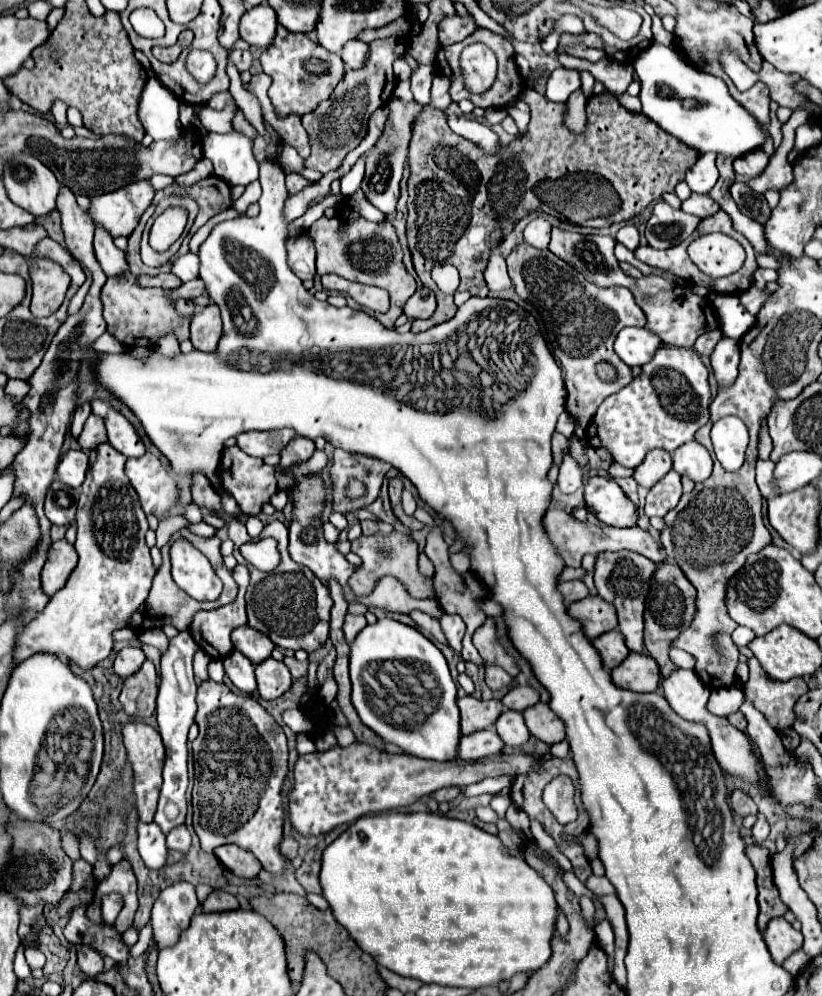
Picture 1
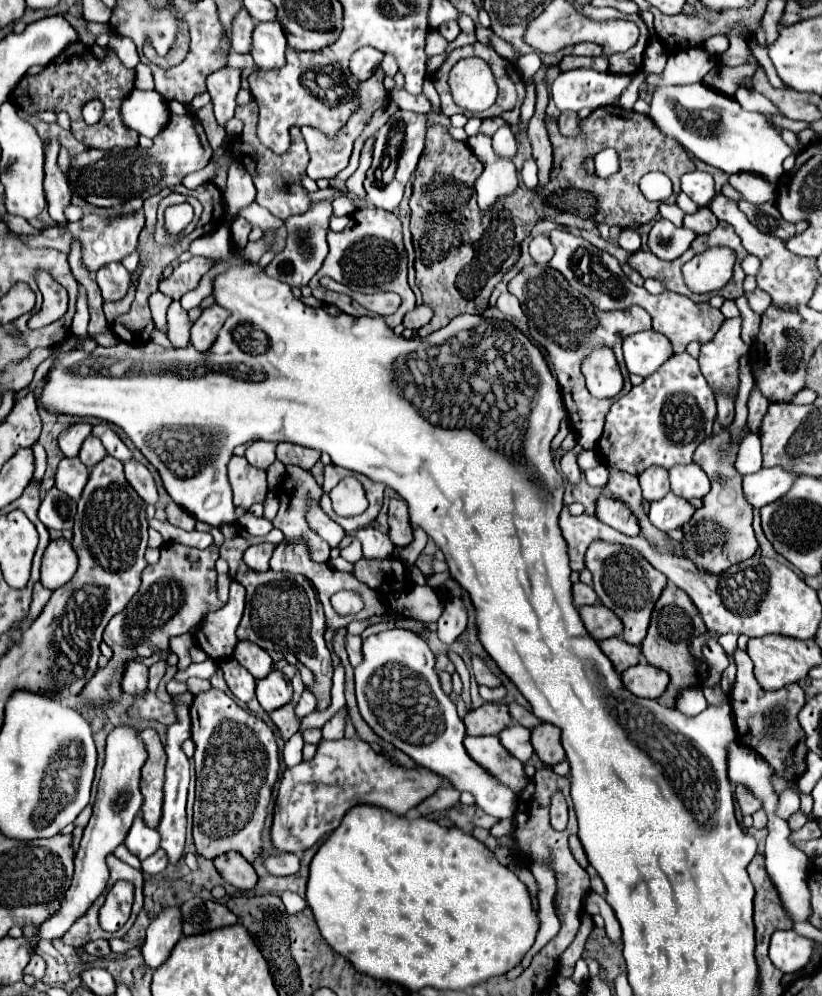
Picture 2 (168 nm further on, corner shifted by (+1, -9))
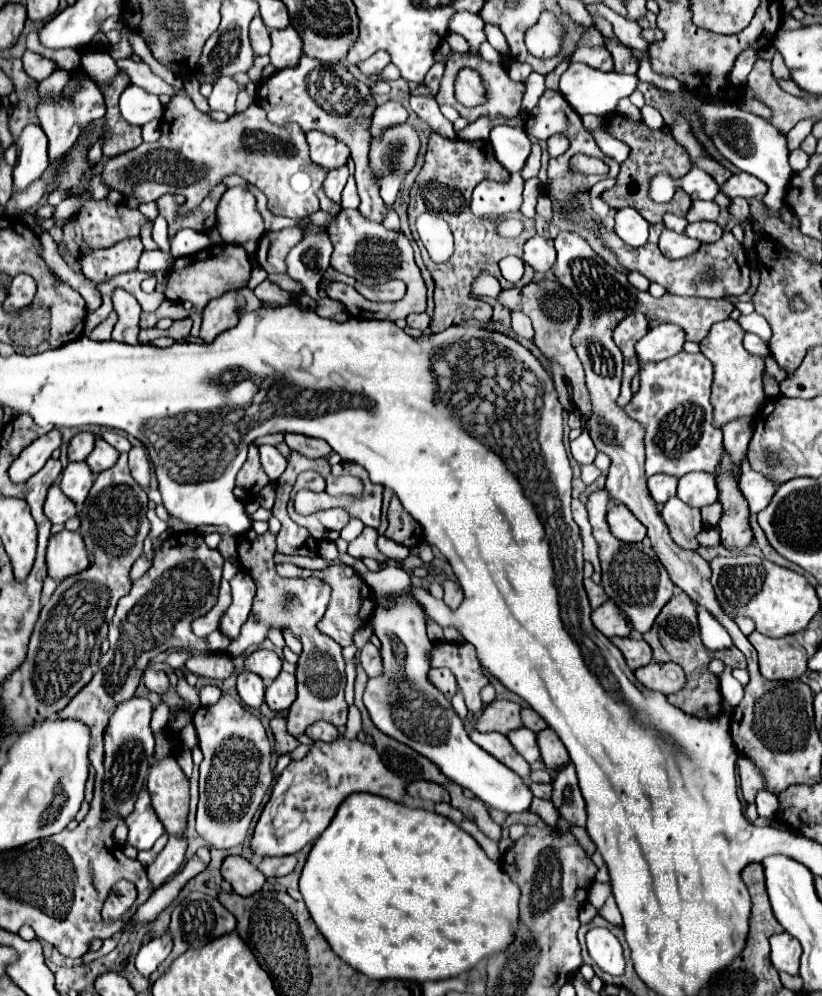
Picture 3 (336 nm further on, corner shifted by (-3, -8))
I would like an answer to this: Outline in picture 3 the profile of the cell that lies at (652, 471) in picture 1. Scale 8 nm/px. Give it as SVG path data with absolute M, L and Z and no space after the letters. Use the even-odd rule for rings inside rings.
M654 474L648 478L650 496L658 504L664 504L668 498L676 496L676 486L678 486L678 478L670 474Z

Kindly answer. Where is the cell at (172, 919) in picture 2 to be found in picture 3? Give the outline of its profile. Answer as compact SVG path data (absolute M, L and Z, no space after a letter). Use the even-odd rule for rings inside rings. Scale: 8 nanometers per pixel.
M168 932L152 938L148 944L140 946L136 956L136 970L148 978L158 968L158 964L166 960L170 950L172 950L172 938Z

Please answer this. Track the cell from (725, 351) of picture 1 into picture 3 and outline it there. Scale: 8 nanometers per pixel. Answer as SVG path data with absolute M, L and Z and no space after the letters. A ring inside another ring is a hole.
M740 418L736 422L728 422L728 426L724 426L722 432L724 432L724 448L732 458L734 468L740 470L742 462L748 456L748 444L752 438L752 418Z

